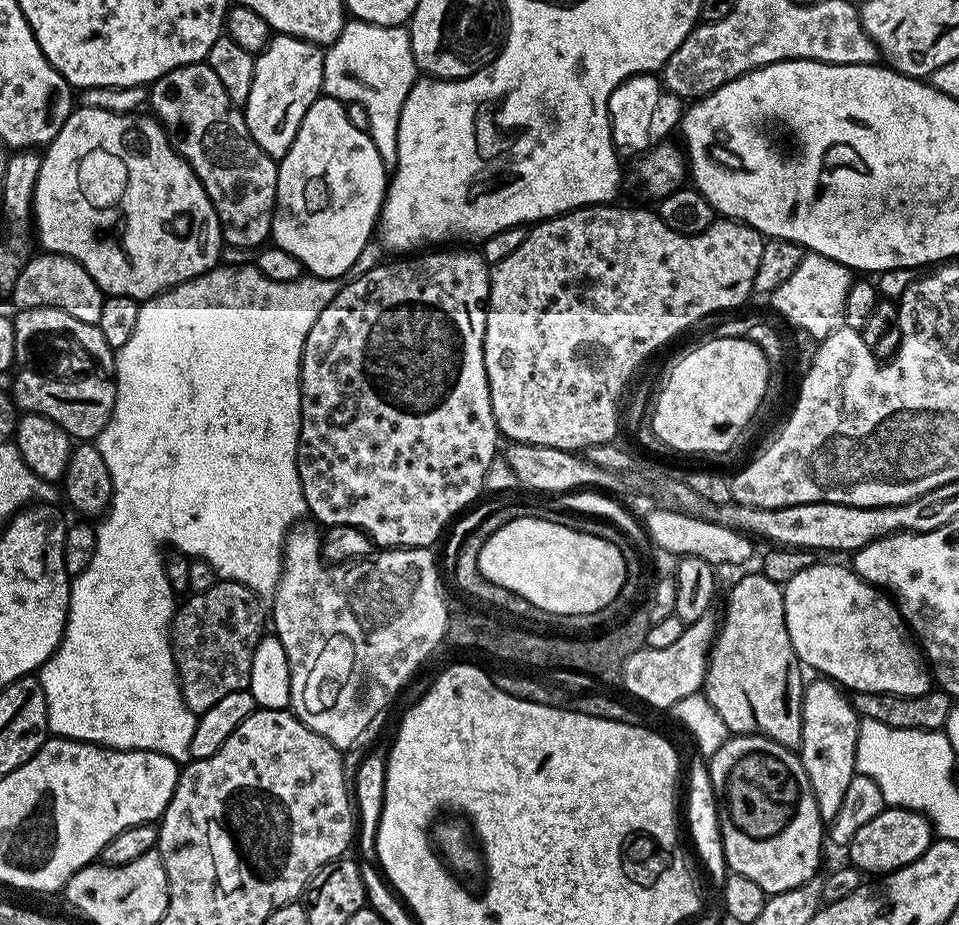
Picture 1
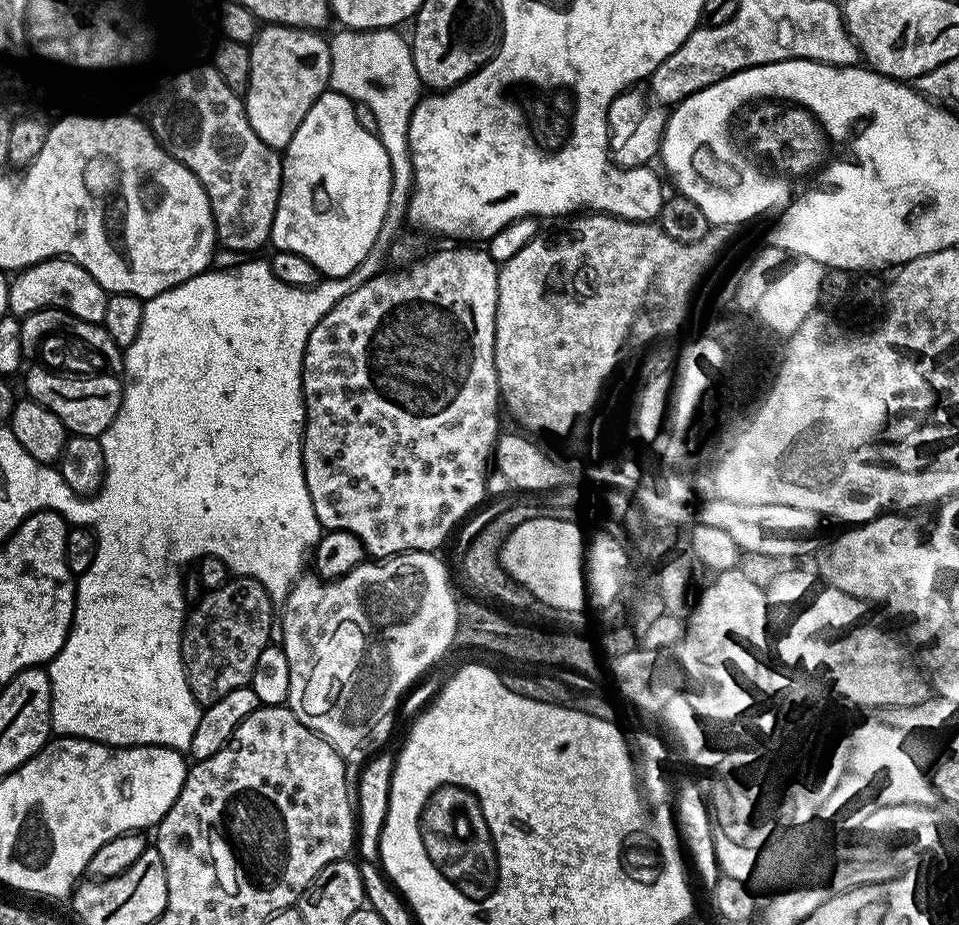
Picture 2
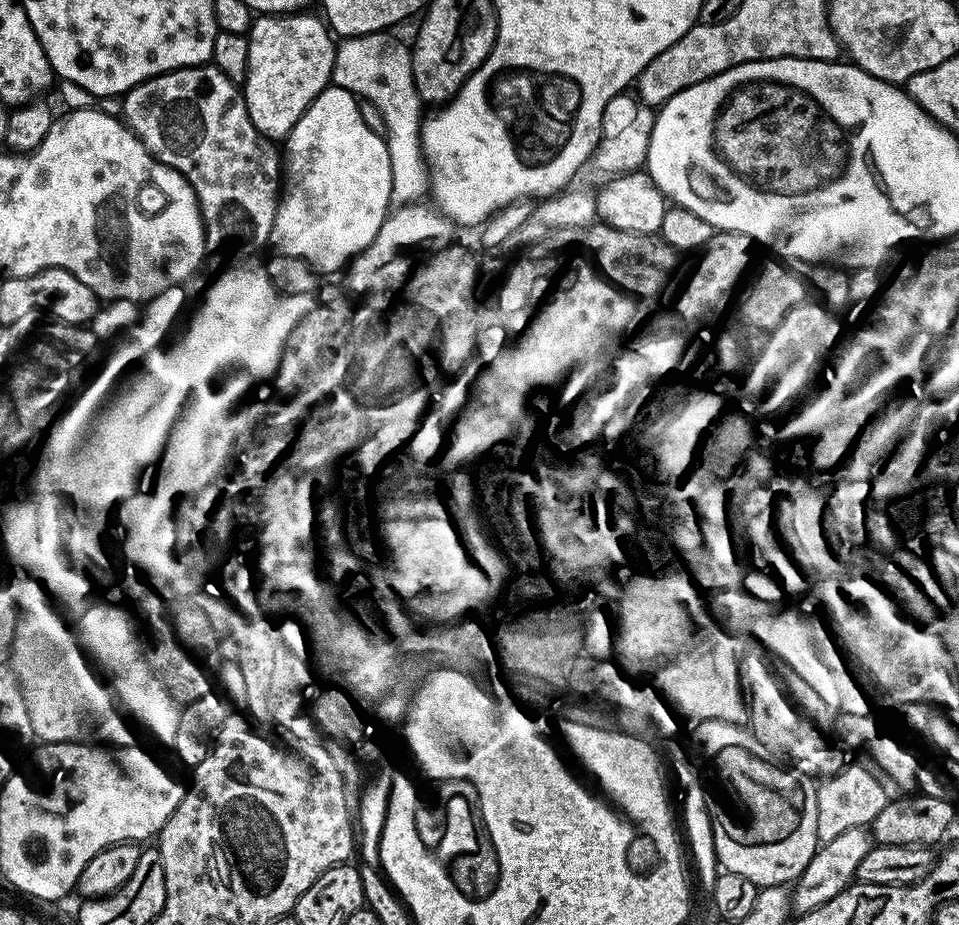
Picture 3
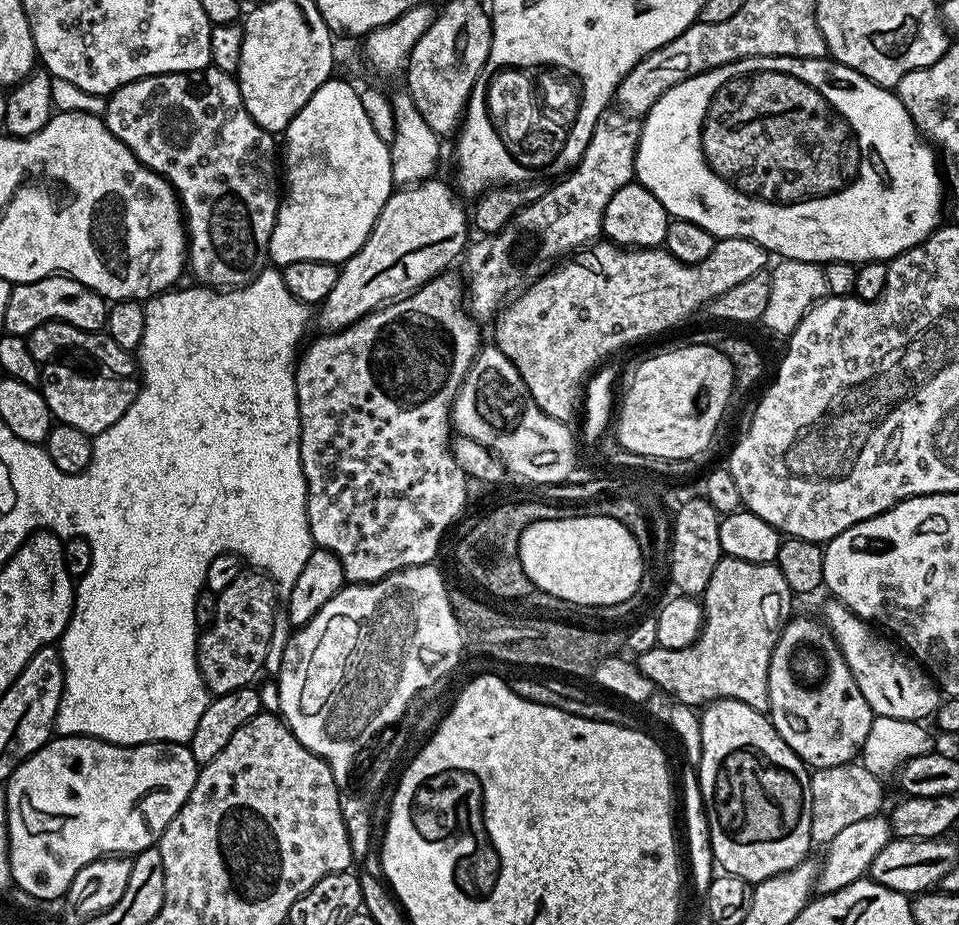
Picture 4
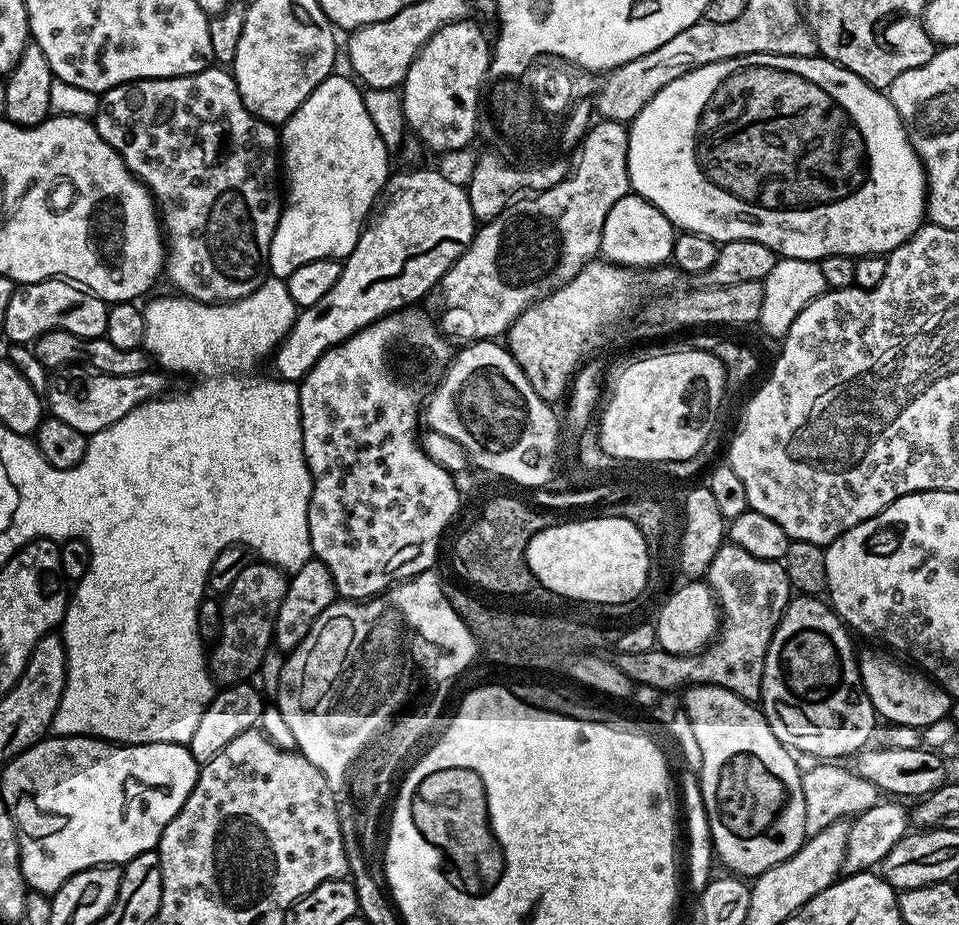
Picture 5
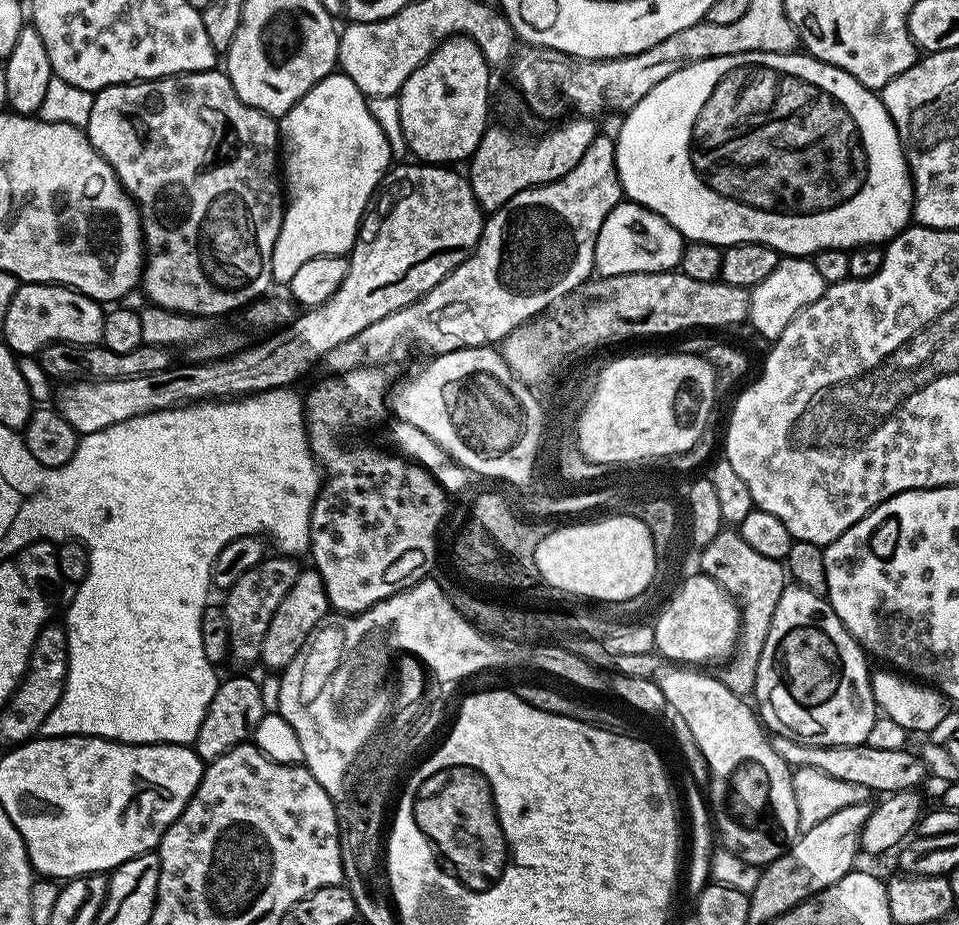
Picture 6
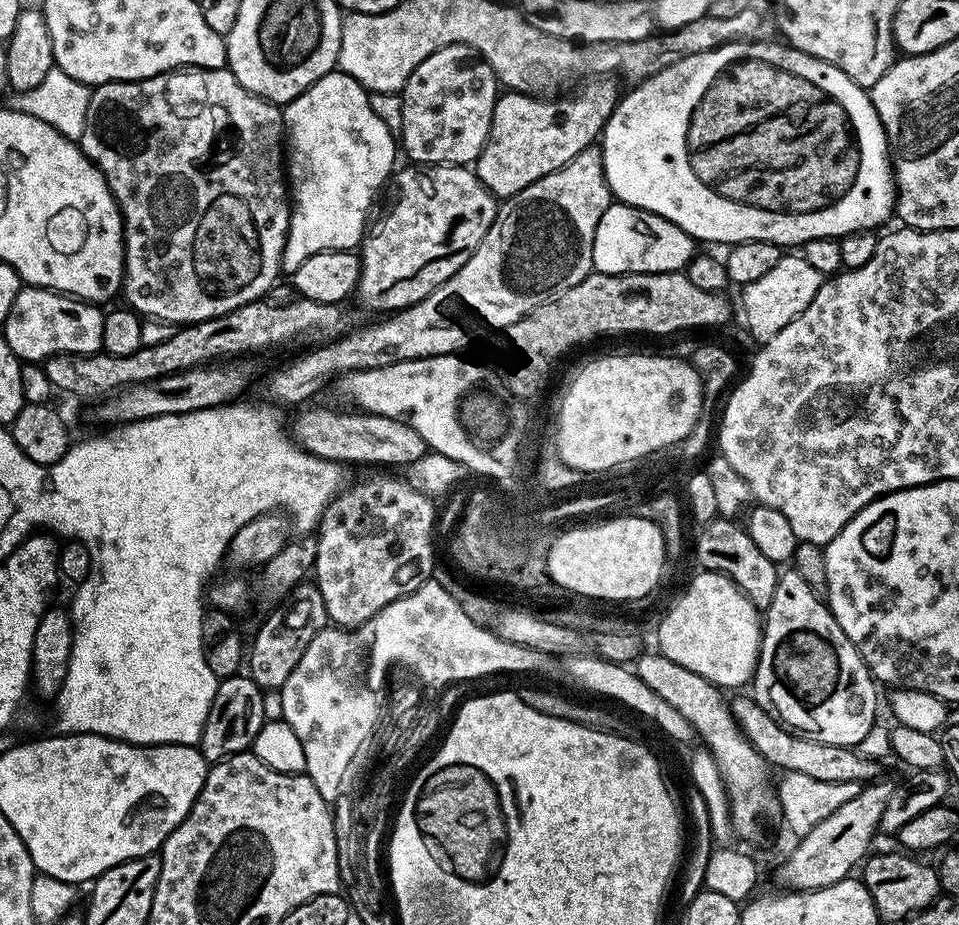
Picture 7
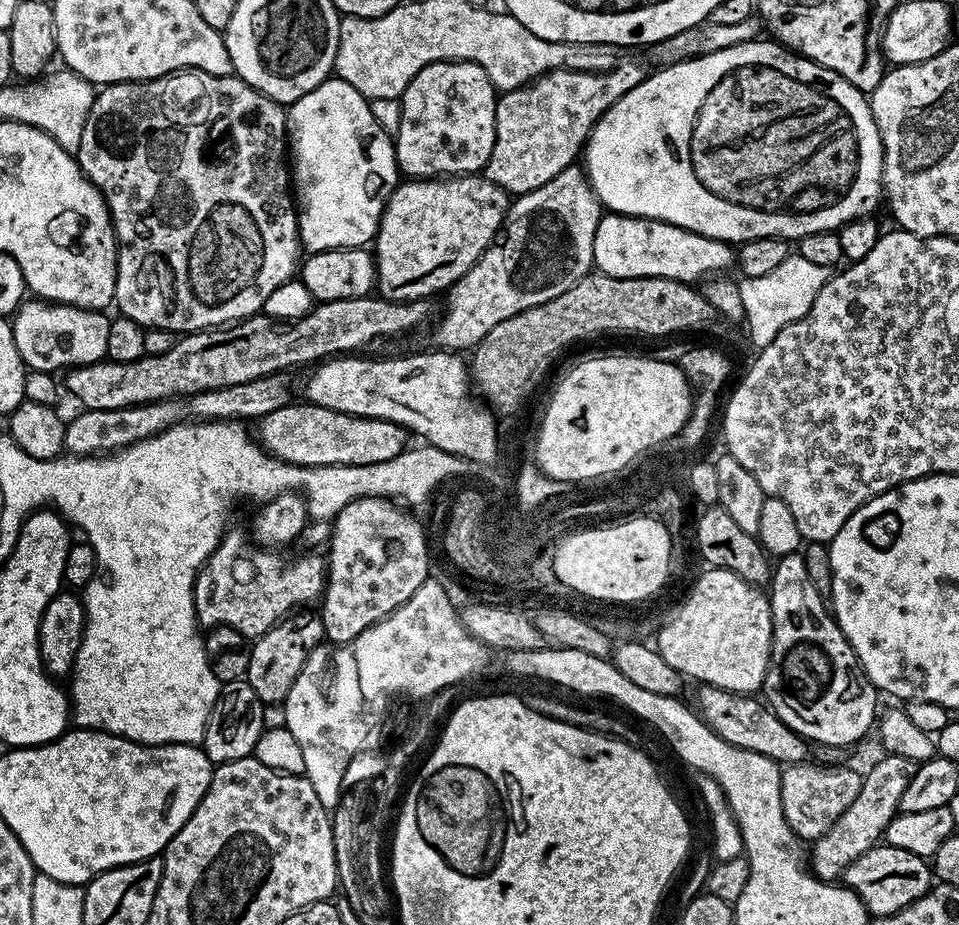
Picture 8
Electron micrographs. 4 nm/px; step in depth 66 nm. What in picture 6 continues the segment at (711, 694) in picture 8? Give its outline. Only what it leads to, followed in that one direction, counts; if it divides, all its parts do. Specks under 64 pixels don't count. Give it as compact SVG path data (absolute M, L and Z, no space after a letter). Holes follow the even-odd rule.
M773 735L770 740L776 754L793 769L813 768L830 774L830 778L839 778L842 782L854 782L857 786L866 786L869 793L891 794L908 789L919 789L929 770L915 751L903 752L900 748L871 748L871 743L851 744L850 746L814 746L803 744L791 736Z

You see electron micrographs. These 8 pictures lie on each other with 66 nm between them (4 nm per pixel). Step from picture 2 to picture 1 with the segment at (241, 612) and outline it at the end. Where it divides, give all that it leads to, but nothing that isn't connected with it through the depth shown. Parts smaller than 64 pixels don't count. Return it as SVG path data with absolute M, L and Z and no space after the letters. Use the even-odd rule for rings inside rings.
M221 579L210 590L193 592L172 617L172 657L184 705L197 714L210 710L226 694L243 692L250 682L254 650L265 635L266 608L245 584Z

